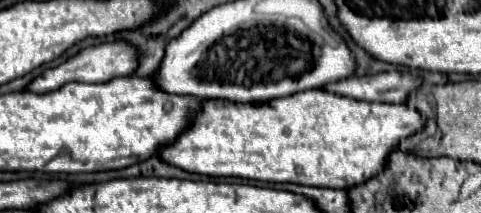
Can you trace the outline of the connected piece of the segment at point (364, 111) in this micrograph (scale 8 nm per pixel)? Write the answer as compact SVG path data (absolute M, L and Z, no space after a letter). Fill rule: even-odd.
M326 89L302 91L264 103L208 99L194 125L184 131L172 147L164 147L160 157L184 171L212 177L242 177L274 183L290 181L300 185L346 189L356 187L356 183L364 183L368 175L376 175L376 171L380 171L380 163L384 163L384 155L394 151L400 139L420 131L420 127L424 127L424 115L414 107L346 99L344 95L336 95Z

